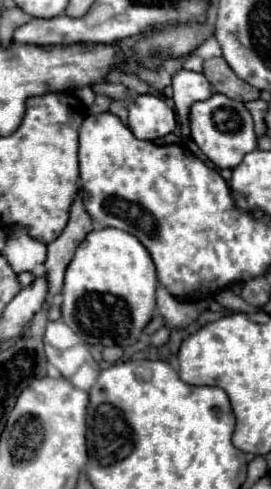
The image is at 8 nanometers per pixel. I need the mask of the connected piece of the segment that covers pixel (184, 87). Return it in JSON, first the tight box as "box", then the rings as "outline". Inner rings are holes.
{"box":[172,70,212,142],"outline":[[[178,70],[172,78],[172,88],[174,88],[174,106],[180,116],[180,126],[182,126],[182,142],[188,142],[190,130],[188,130],[188,108],[194,102],[208,100],[212,96],[210,84],[204,74],[200,72],[190,72],[190,70]]]}

